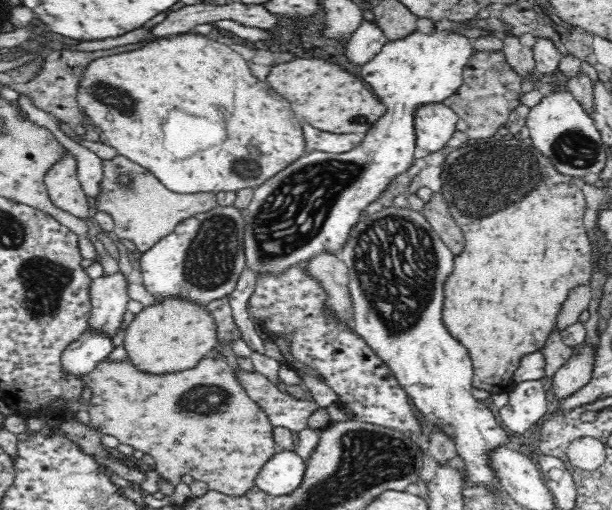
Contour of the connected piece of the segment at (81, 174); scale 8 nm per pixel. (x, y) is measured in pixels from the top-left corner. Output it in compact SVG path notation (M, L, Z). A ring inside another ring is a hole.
M69 136L58 139L76 161L76 176L86 196L95 197L101 187L103 170L101 158L86 146L75 142Z

